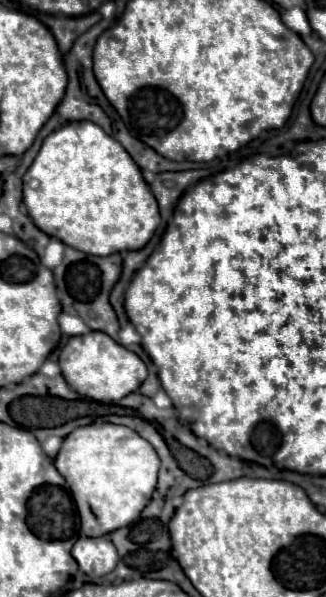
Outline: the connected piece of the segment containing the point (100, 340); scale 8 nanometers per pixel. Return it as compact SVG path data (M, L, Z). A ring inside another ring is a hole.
M103 331L71 337L59 355L59 365L65 381L77 393L101 403L111 403L127 397L129 393L137 391L147 377L145 363L133 351L119 345Z

